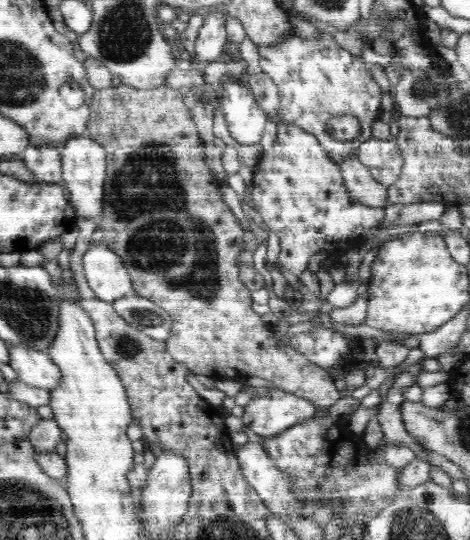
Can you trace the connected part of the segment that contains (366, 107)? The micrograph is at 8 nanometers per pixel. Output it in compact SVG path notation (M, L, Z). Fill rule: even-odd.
M321 32L314 42L304 42L293 35L282 44L274 47L262 47L260 52L260 67L276 84L280 94L280 109L276 120L280 123L291 123L312 133L322 144L332 162L356 158L358 148L363 141L372 138L372 124L379 119L380 86L371 76L364 61L338 45L334 38ZM334 115L354 115L360 122L358 137L350 141L340 141L326 130L326 123Z

